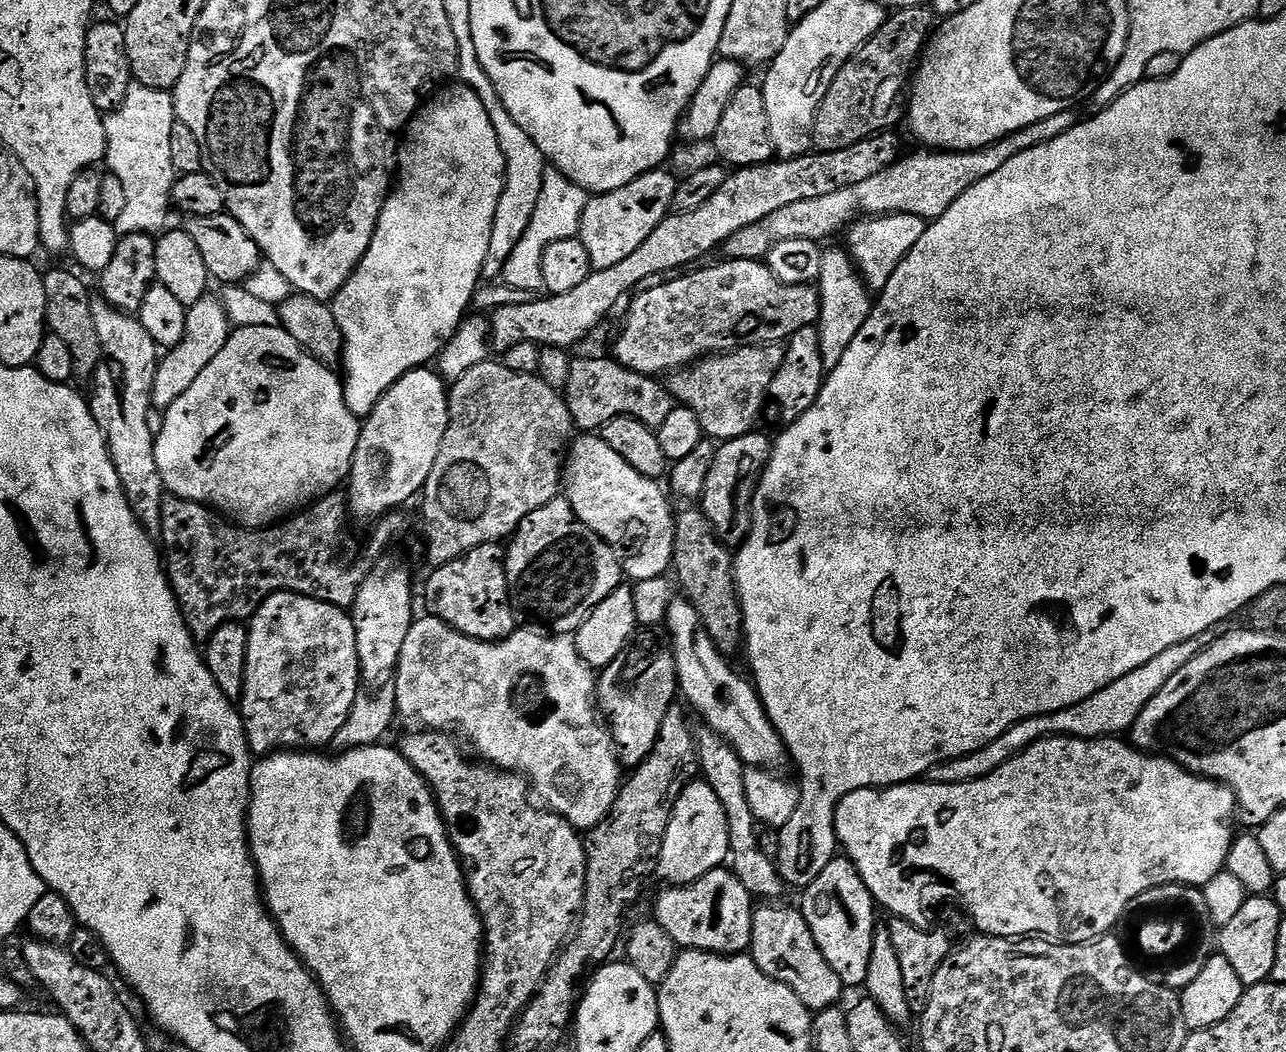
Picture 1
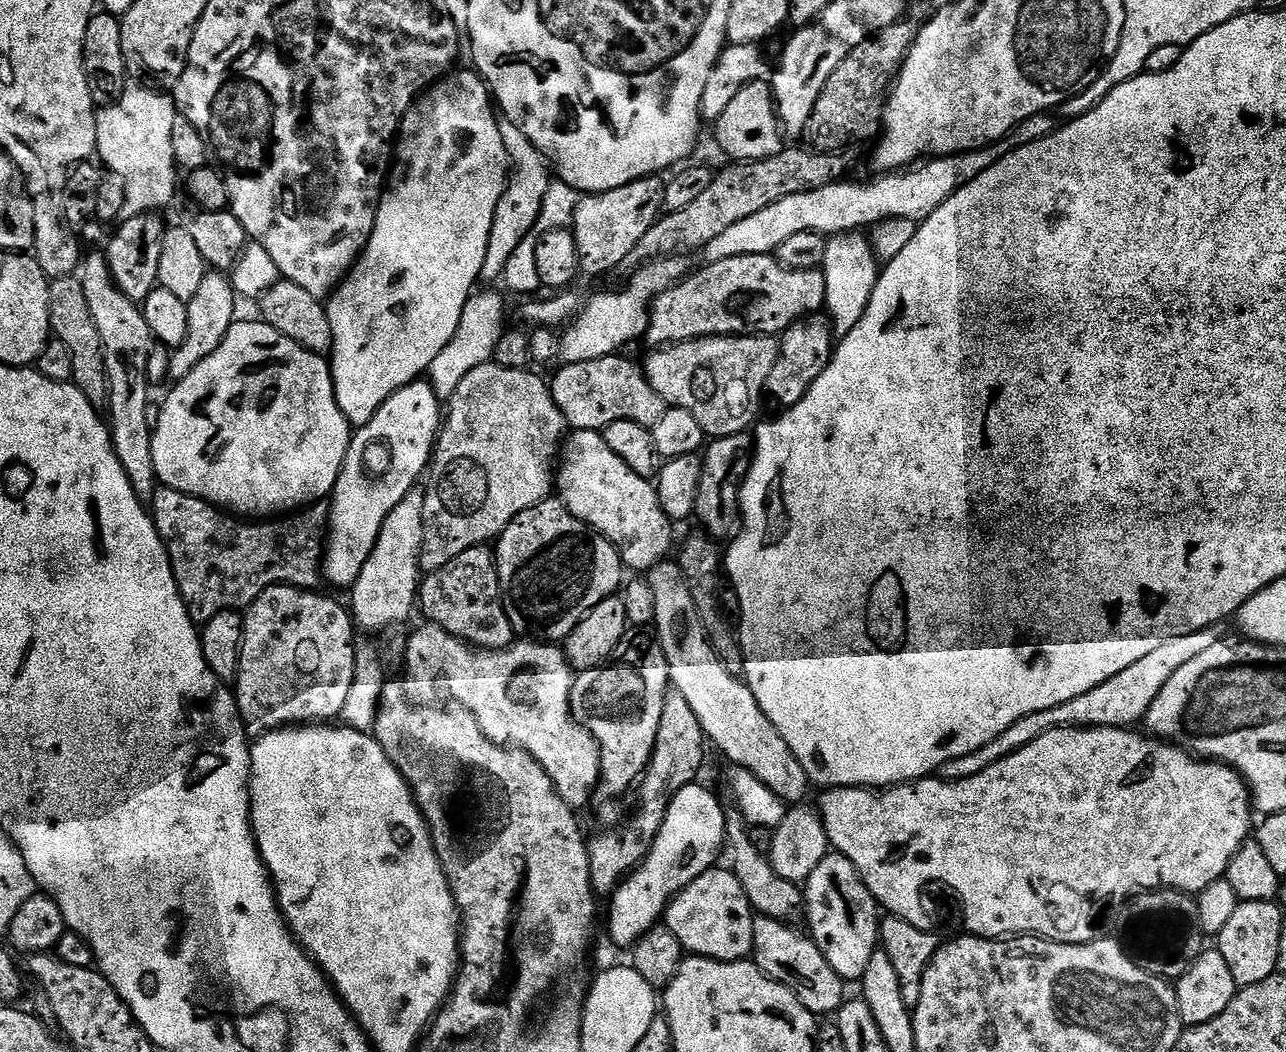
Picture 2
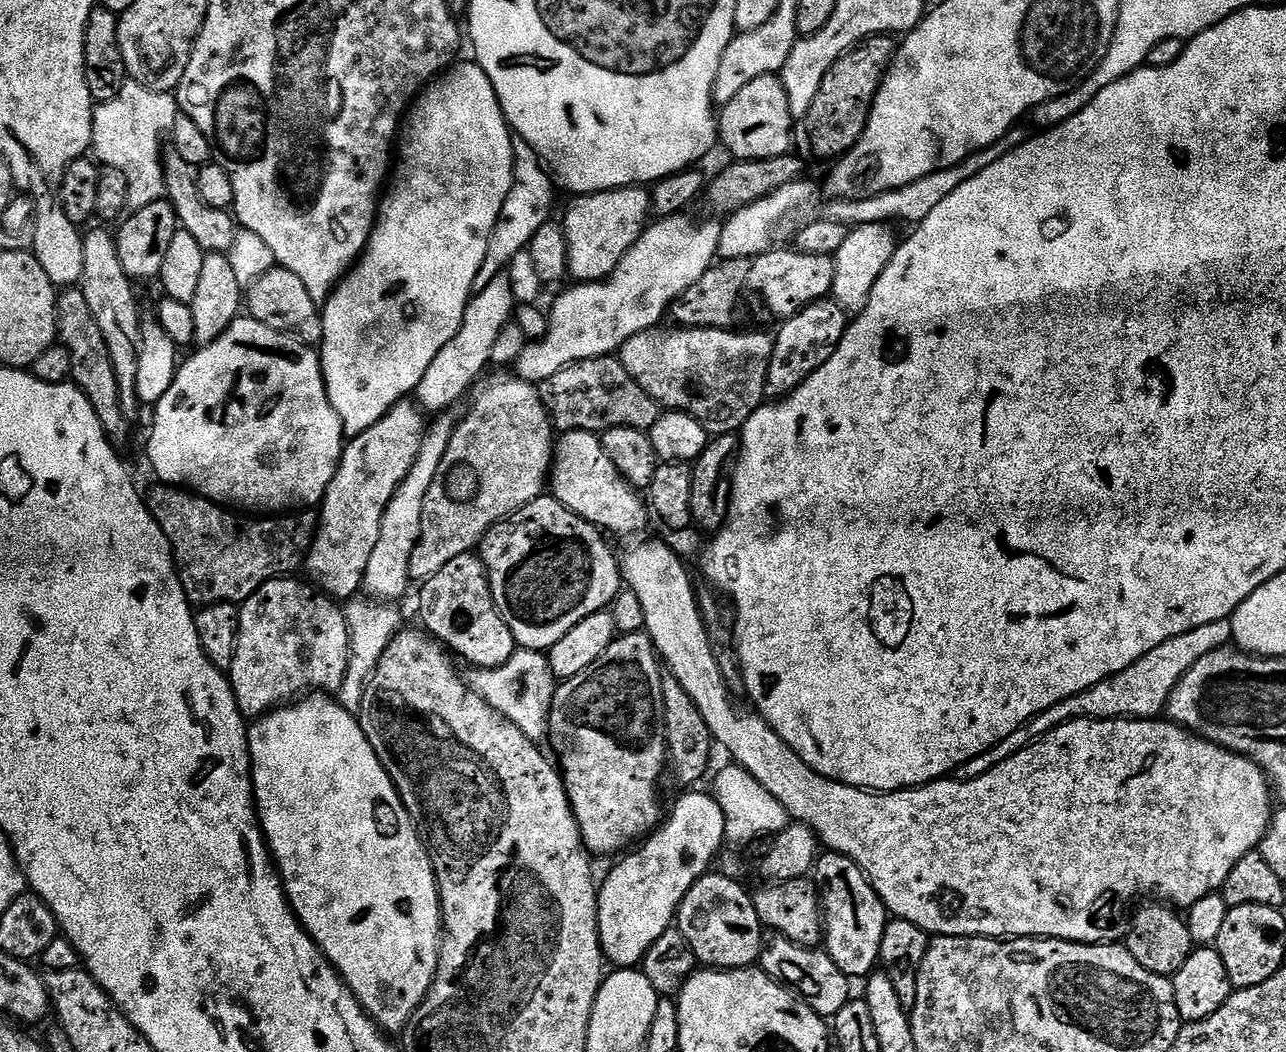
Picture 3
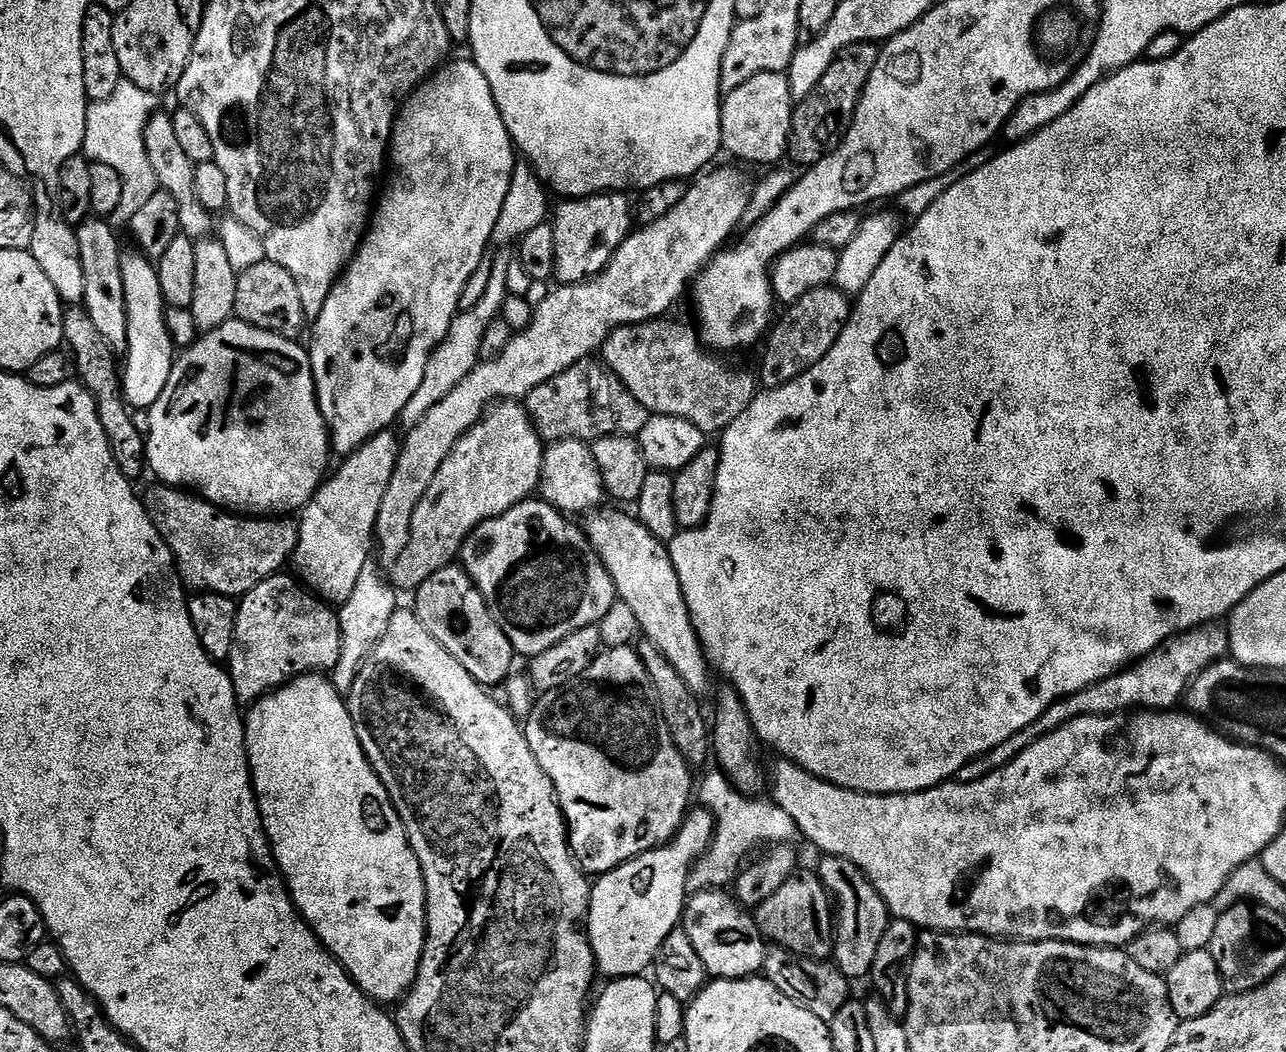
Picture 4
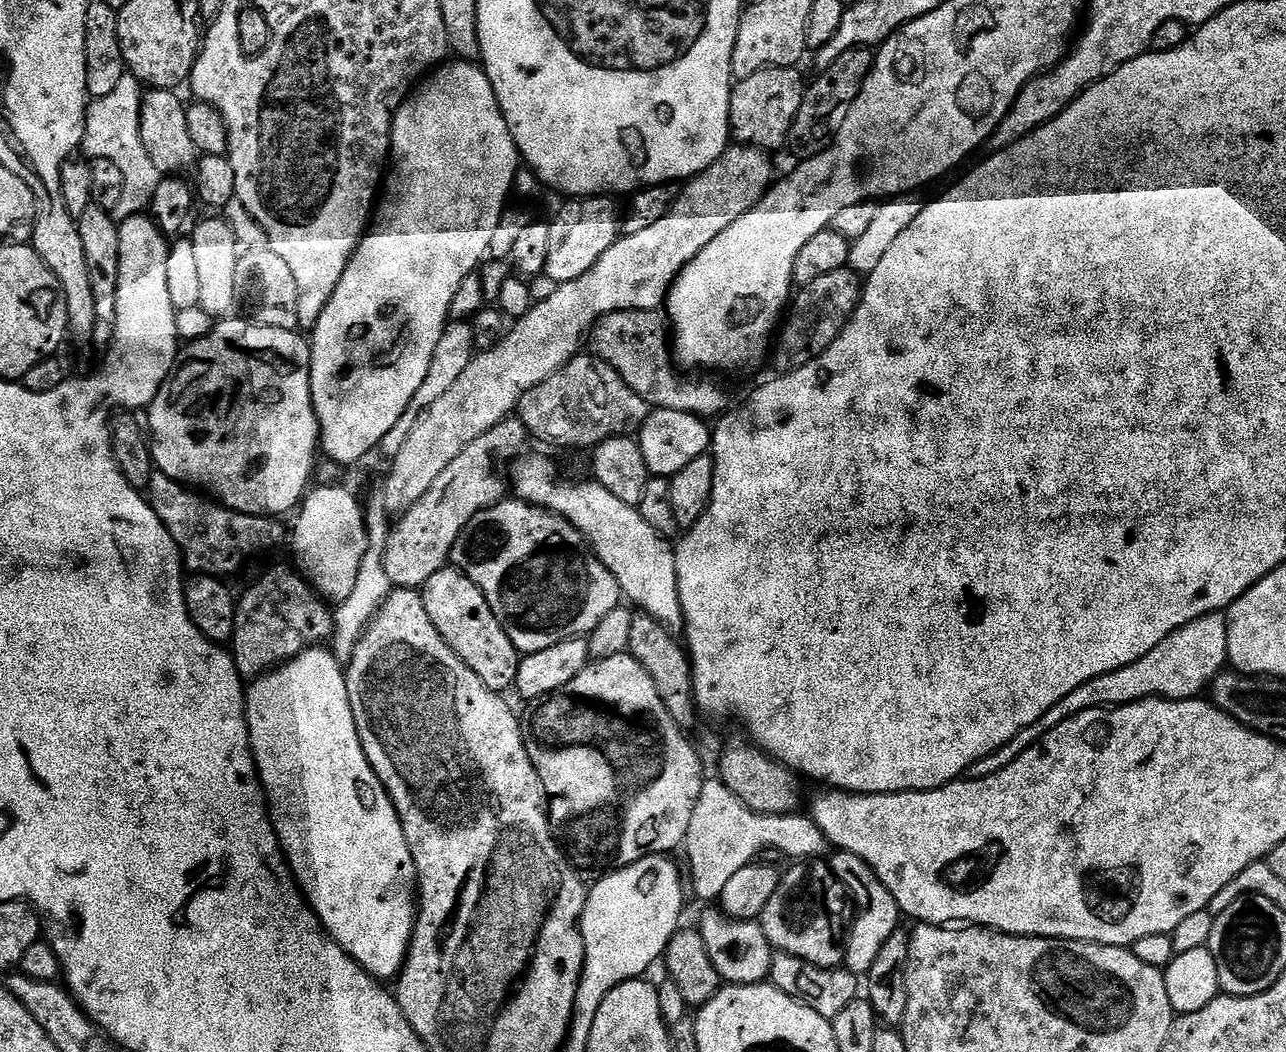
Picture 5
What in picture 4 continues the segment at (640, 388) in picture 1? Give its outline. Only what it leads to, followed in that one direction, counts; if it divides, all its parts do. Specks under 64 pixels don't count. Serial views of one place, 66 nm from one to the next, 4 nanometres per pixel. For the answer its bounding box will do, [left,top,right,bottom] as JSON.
[526,358,649,442]

